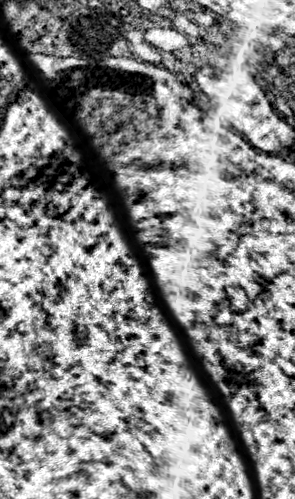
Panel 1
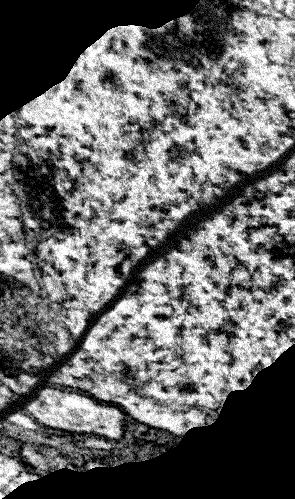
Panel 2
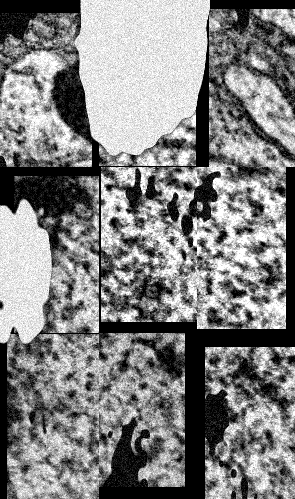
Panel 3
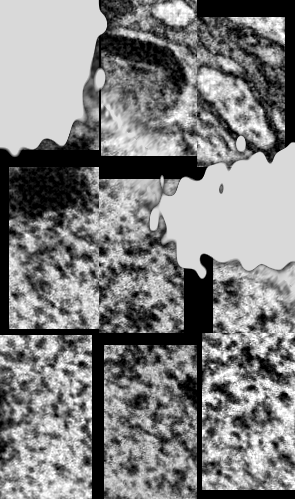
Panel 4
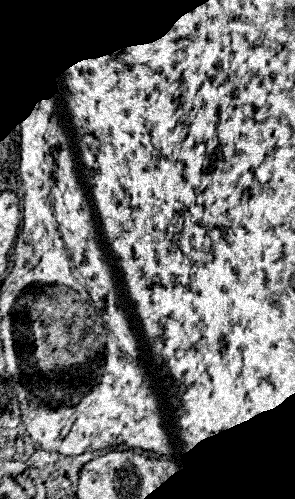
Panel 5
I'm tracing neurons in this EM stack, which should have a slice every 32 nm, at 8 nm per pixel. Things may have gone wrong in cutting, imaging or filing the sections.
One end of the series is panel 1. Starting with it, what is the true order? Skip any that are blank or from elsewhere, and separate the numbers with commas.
1, 2, 3, 4, 5

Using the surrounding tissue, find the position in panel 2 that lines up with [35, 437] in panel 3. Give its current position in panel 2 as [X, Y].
[246, 63]

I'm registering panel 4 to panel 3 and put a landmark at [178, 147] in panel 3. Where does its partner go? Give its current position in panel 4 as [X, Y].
[175, 133]

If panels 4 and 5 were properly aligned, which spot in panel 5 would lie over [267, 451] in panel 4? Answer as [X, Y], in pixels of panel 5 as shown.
[245, 52]

